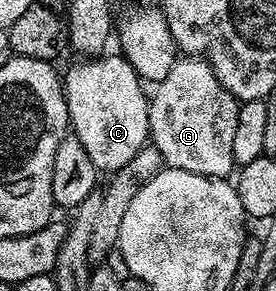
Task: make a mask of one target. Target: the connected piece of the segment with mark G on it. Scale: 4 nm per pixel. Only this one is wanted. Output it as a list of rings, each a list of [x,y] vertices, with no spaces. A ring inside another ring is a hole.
[[[202,57],[176,58],[169,77],[154,88],[149,99],[150,142],[161,153],[164,164],[173,169],[185,169],[185,173],[197,173],[210,179],[227,179],[236,170],[233,157],[233,137],[237,134],[237,117],[240,100],[235,99],[221,85],[215,70]]]

